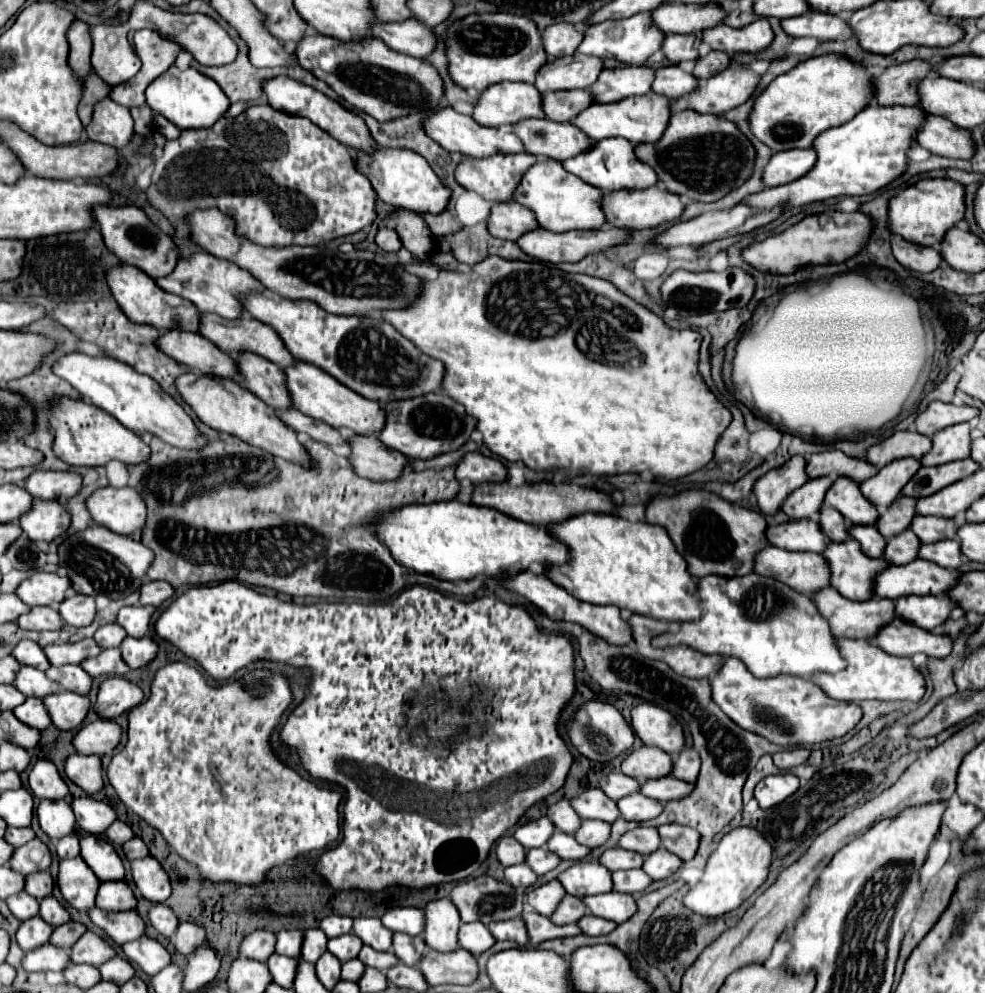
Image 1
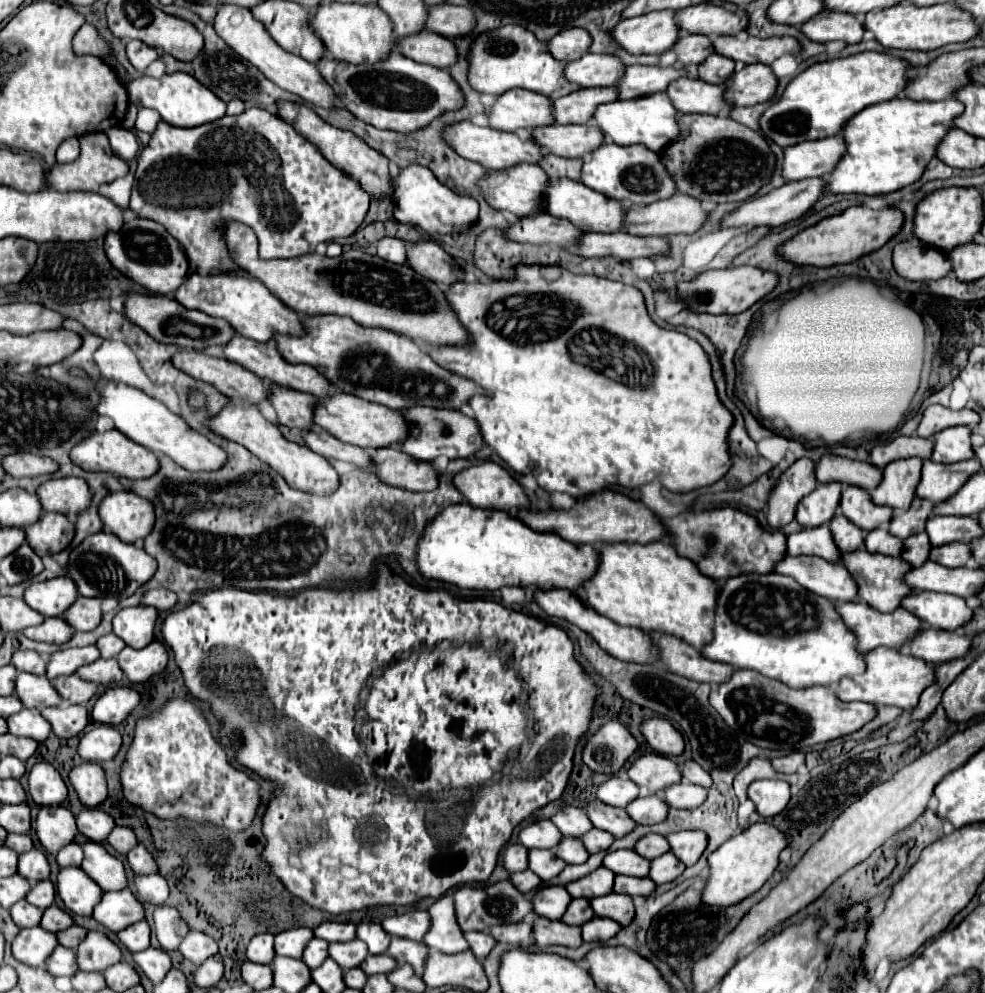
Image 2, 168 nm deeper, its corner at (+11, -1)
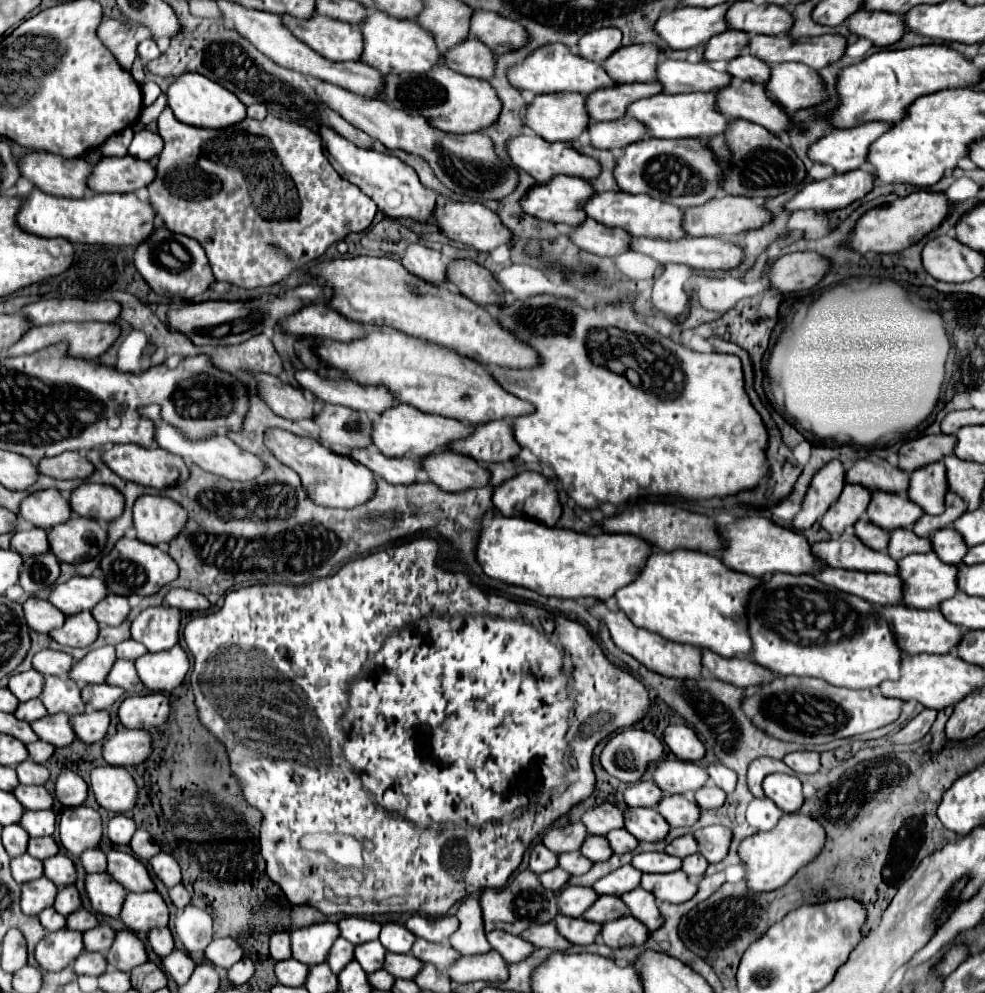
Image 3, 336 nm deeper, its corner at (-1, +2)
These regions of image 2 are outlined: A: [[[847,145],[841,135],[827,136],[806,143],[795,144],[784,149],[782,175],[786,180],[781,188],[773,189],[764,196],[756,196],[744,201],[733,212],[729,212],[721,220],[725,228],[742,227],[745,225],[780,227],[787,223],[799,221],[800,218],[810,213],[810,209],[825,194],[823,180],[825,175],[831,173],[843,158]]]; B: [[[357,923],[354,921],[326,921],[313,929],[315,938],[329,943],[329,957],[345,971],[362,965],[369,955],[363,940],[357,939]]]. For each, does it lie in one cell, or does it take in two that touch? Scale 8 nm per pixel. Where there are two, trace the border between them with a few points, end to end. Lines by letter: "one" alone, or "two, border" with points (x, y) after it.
A: two, border (822, 178), (812, 176), (801, 180), (786, 181)
B: two, border (356, 939), (342, 941), (329, 943)

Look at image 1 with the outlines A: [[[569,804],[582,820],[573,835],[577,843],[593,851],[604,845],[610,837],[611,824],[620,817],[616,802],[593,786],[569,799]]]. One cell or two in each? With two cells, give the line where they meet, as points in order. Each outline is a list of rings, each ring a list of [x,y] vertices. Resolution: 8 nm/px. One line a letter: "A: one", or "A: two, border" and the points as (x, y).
A: two, border (582, 820), (584, 818), (597, 818), (610, 824)

